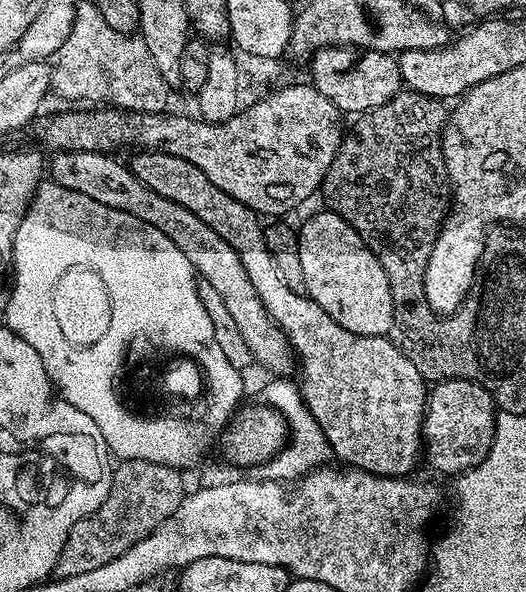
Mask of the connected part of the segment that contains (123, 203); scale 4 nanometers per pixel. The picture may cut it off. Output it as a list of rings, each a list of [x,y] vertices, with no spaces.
[[[59,151],[52,157],[55,158],[52,161],[50,158],[49,173],[61,187],[89,195],[89,199],[97,199],[97,203],[105,203],[105,207],[125,211],[149,223],[149,227],[157,227],[161,235],[173,239],[173,243],[177,243],[177,251],[189,259],[196,274],[220,293],[225,308],[231,313],[249,346],[252,362],[256,366],[264,365],[271,375],[287,375],[290,369],[292,372],[293,354],[287,337],[269,315],[269,311],[265,311],[253,283],[249,283],[249,275],[241,259],[237,259],[237,251],[233,251],[233,247],[229,247],[229,243],[225,243],[225,239],[221,239],[221,235],[217,235],[209,223],[201,223],[201,219],[197,219],[193,211],[185,211],[181,203],[173,203],[173,199],[165,199],[165,195],[157,195],[157,191],[145,187],[145,183],[137,179],[131,168],[118,161],[118,156],[93,151]]]

